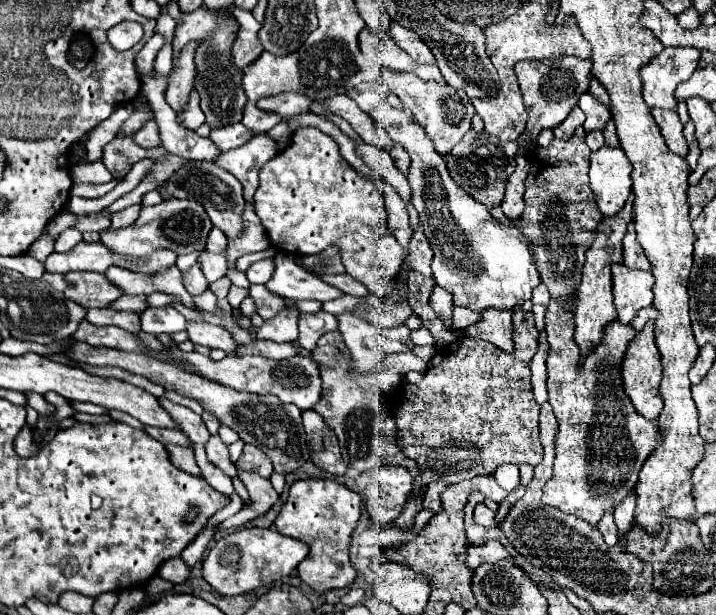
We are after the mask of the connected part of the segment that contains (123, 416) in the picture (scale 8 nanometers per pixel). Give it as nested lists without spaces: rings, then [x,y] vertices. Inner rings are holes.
[[[111,410],[108,412],[108,415],[110,415],[110,417],[112,417],[112,419],[116,422],[127,423],[133,428],[138,428],[139,430],[143,430],[143,424],[136,418],[130,416],[127,413],[120,412],[117,410]]]

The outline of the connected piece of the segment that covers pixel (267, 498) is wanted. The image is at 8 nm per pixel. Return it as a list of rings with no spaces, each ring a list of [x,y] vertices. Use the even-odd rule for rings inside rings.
[[[237,470],[237,475],[250,493],[250,505],[244,505],[234,517],[220,523],[220,529],[240,527],[240,525],[264,515],[278,501],[278,493],[272,489],[272,483],[268,479],[262,479],[257,473],[248,471]]]

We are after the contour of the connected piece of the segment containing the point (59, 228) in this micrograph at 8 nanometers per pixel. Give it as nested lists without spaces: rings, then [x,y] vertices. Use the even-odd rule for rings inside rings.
[[[62,211],[62,213],[58,213],[58,215],[48,223],[46,233],[52,235],[52,237],[58,237],[64,229],[74,227],[74,223],[76,223],[76,217],[74,217],[72,213],[68,213],[68,211]]]

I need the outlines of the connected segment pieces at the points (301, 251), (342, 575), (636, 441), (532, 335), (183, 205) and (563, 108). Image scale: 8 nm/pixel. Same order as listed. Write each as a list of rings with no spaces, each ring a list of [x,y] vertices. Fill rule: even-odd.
[[[304,127],[294,133],[290,145],[270,159],[259,171],[259,187],[254,194],[256,215],[260,217],[272,245],[288,255],[316,255],[326,247],[338,247],[346,273],[362,281],[370,293],[388,295],[392,293],[394,279],[402,269],[406,249],[396,241],[386,223],[384,197],[378,177],[366,177],[340,157],[338,145],[332,137],[324,135],[314,127]]]
[[[300,479],[290,487],[288,501],[274,521],[282,535],[310,545],[310,553],[298,565],[298,577],[318,593],[348,587],[356,579],[356,569],[350,565],[348,547],[350,535],[360,519],[360,501],[362,499],[358,493],[332,479]]]
[[[550,301],[546,309],[546,333],[550,343],[550,355],[546,361],[548,367],[548,395],[554,415],[558,419],[558,433],[556,433],[556,469],[554,477],[544,485],[542,503],[560,509],[562,513],[576,515],[588,525],[596,527],[600,517],[606,511],[612,511],[626,495],[636,487],[638,473],[646,461],[646,457],[656,449],[660,443],[660,431],[656,423],[640,417],[632,407],[630,399],[624,393],[622,377],[620,377],[620,361],[626,353],[628,343],[636,337],[636,331],[628,325],[620,323],[618,319],[606,327],[602,343],[592,349],[592,353],[584,359],[580,367],[580,351],[574,343],[574,319],[572,313],[564,311],[558,301]]]
[[[520,305],[512,309],[514,317],[514,353],[504,353],[488,341],[458,337],[452,343],[440,347],[436,355],[428,361],[424,379],[418,385],[406,385],[402,403],[396,411],[396,439],[400,451],[418,463],[420,471],[420,491],[412,491],[408,503],[424,499],[426,487],[432,481],[460,483],[476,475],[492,475],[502,463],[522,465],[528,463],[536,467],[542,461],[542,445],[538,437],[538,413],[540,407],[534,401],[530,383],[530,359],[538,349],[538,329],[534,327],[532,313],[526,313]]]
[[[166,199],[158,205],[143,205],[140,217],[132,225],[116,231],[102,231],[100,239],[108,249],[132,257],[146,257],[156,249],[170,249],[182,255],[182,253],[202,251],[206,247],[210,229],[212,229],[212,221],[208,213],[204,213],[202,205],[196,205],[196,201],[188,201],[188,199]]]
[[[558,57],[558,59],[540,59],[540,61],[516,63],[518,85],[520,85],[524,105],[528,111],[526,131],[520,137],[522,147],[536,145],[536,137],[542,129],[554,129],[578,105],[580,95],[584,95],[588,91],[590,65],[592,63],[588,59],[578,59],[578,57]]]

